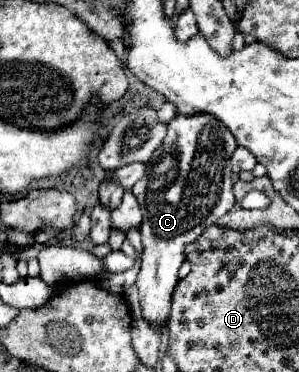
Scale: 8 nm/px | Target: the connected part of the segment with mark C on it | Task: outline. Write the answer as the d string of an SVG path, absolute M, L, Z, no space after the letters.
M205 113L193 115L193 117L175 115L173 121L167 125L167 137L163 139L161 147L153 153L153 157L147 165L145 177L139 179L131 187L131 191L135 193L135 197L141 205L141 211L143 211L143 221L141 221L141 229L139 229L141 241L143 241L143 261L141 261L141 271L137 275L137 287L139 287L143 317L151 323L163 325L169 317L171 295L179 281L177 271L179 271L181 263L185 261L187 245L191 245L203 233L203 229L213 225L235 205L235 197L231 193L233 171L231 171L231 163L227 161L227 159L231 159L231 153L235 151L235 147L237 147L237 143L233 139L233 135L229 133L229 129L225 129L225 125L217 119L213 119L211 115L205 115Z

